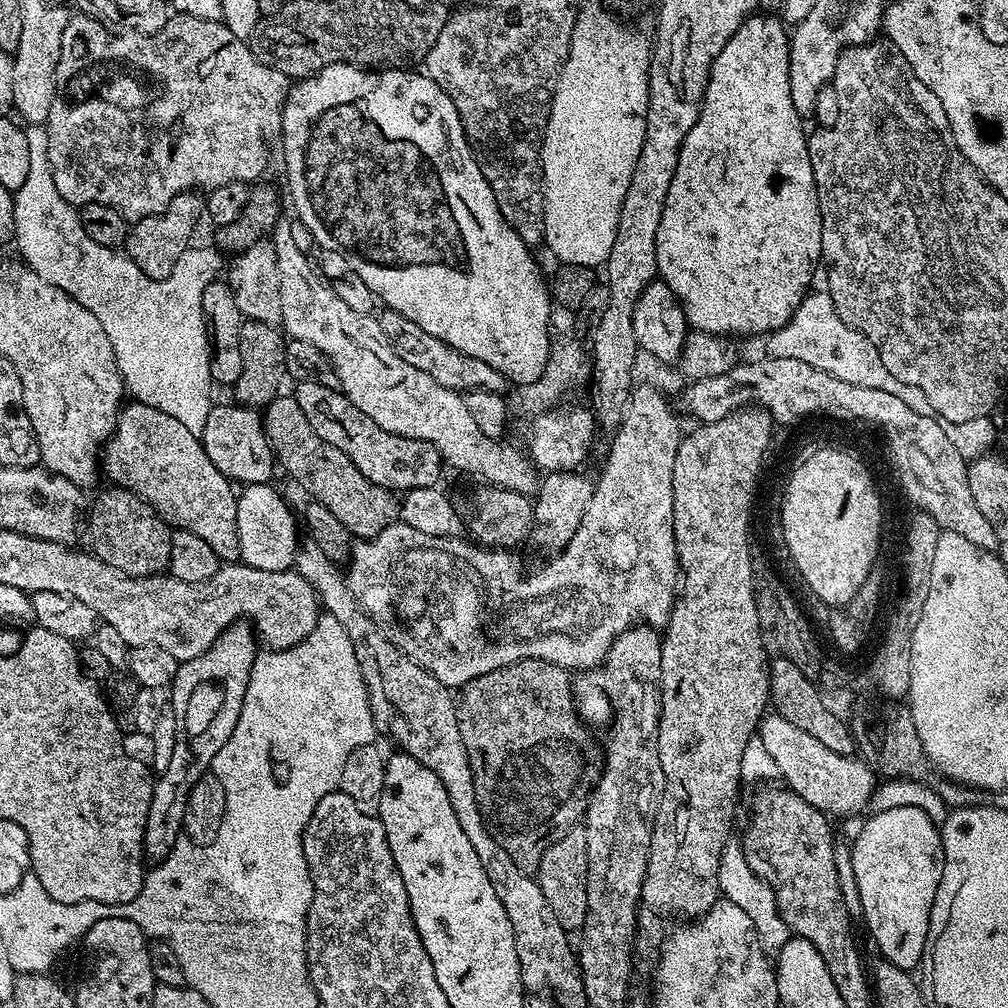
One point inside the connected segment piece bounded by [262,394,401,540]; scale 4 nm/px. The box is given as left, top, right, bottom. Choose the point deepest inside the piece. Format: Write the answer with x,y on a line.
365,508

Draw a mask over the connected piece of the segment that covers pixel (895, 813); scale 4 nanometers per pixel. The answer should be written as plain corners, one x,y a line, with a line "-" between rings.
918,807
875,811
850,847
862,900
862,924
868,927
879,955
899,968
919,969
920,959
928,948
926,906
938,894
944,865
944,847
939,831
934,830
934,821

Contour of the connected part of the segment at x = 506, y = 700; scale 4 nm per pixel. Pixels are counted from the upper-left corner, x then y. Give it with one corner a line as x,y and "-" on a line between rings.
520,660
474,678
458,692
458,730
470,758
478,806
488,823
488,831
517,866
529,874
535,873
542,854
546,854
551,844
583,821
588,797
604,768
604,749
576,712
572,681
567,668
545,660

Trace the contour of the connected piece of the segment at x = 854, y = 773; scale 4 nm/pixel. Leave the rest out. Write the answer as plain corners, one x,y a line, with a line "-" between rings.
775,714
765,715
760,721
758,738
766,746
766,754
774,758
774,769
784,779
781,781
794,794
810,802
810,806
833,817
852,816
869,807
872,793
878,787
878,776
872,765
859,755
834,754
818,738
810,738
806,730
798,730
794,722
786,722
786,718

